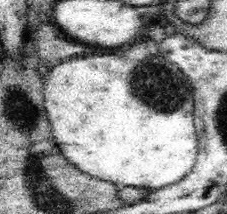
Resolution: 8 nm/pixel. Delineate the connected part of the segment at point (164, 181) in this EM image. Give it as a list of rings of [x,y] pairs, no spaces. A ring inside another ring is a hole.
[[[77,55],[53,65],[41,78],[43,109],[54,143],[84,173],[118,187],[146,189],[168,185],[190,173],[199,150],[192,123],[193,85],[176,63],[160,55],[142,61],[118,55]]]

